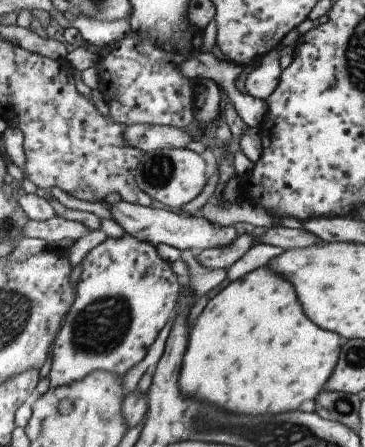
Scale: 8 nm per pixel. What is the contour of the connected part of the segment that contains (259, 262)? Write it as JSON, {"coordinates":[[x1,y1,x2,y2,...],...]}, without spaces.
{"coordinates":[[255,242,246,254,236,260,227,270,230,282,241,278,244,274,266,265,273,256,279,256,284,250,281,247,271,246,267,243]]}

